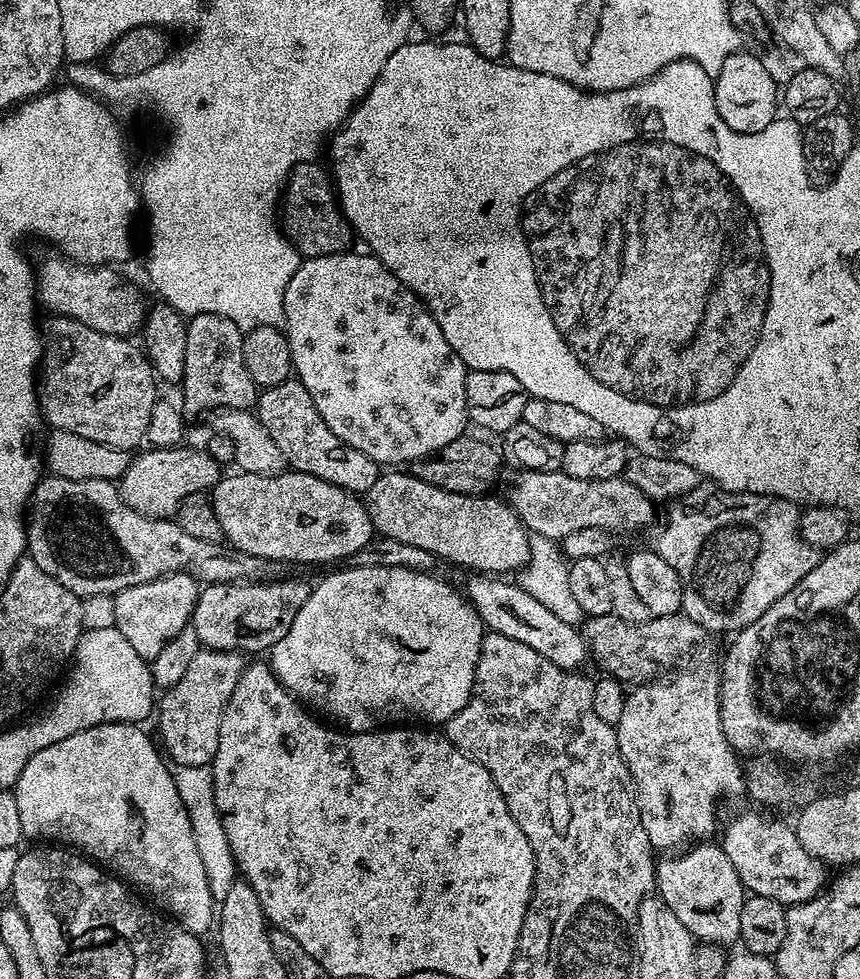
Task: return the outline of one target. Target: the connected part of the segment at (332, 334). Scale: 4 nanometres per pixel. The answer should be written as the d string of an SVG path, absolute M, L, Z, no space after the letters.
M349 250L335 252L329 256L309 256L301 259L298 270L292 275L286 286L282 328L288 338L295 379L300 380L302 386L306 386L306 390L310 390L310 398L314 398L314 406L318 406L318 414L322 414L326 426L330 426L330 430L334 430L334 434L338 434L338 438L342 438L342 442L346 442L346 446L354 446L354 450L362 450L362 454L366 454L377 464L404 466L407 465L404 464L407 460L423 461L442 446L454 442L454 438L465 435L464 424L466 425L468 411L466 406L468 372L464 363L458 358L458 354L454 354L450 342L446 342L438 322L434 322L434 318L428 313L422 301L382 261L377 260L371 254L363 255L359 256L356 250Z

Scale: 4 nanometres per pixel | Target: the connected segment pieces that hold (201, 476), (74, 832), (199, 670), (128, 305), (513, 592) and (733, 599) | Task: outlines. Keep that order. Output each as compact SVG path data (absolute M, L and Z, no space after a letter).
M184 447L141 451L141 456L129 463L122 477L122 492L133 508L138 508L149 516L172 518L175 517L182 498L199 492L207 493L215 488L216 483L222 479L222 464L211 456L207 447Z
M132 722L99 724L93 728L82 730L78 734L70 734L70 738L62 738L62 742L58 742L54 746L46 746L46 750L38 750L38 754L34 754L34 758L30 758L30 762L26 762L14 789L18 798L18 811L22 818L22 830L25 837L45 836L48 839L45 841L55 842L57 845L67 846L72 850L79 850L87 859L103 866L109 873L123 878L129 885L135 886L137 889L139 889L138 887L145 888L161 904L159 907L169 917L174 918L177 924L181 924L186 931L204 934L204 931L211 924L213 927L214 924L214 900L212 904L214 890L206 878L206 869L202 866L202 858L199 856L198 846L194 842L194 830L190 826L190 818L186 814L182 798L178 798L178 790L172 781L169 765L166 763L161 749L157 745L156 749L152 745L151 738L140 728L143 727Z
M201 647L200 652L194 654L193 660L190 661L186 674L182 674L182 682L178 682L173 688L167 689L161 695L164 696L161 700L159 697L160 736L164 739L162 748L167 759L173 765L198 766L199 768L211 765L214 754L218 750L218 730L222 726L224 707L228 701L228 696L234 694L234 686L245 667L246 660L240 652L219 652L213 648Z
M63 255L48 256L35 269L36 294L41 305L61 317L71 318L90 330L111 336L131 337L141 331L147 317L150 300L136 284L108 266L77 264Z
M476 574L468 584L466 596L480 616L485 627L491 631L502 634L504 637L514 638L537 650L550 662L554 662L560 669L577 671L588 660L588 651L579 629L555 617L542 602L535 601L526 590L522 590L519 583L504 582L502 578L495 578L484 574Z
M711 482L697 483L687 494L667 505L664 529L656 536L654 551L674 570L682 582L682 612L705 633L735 634L750 626L784 592L806 576L819 562L821 553L800 537L801 509L777 496L731 492Z

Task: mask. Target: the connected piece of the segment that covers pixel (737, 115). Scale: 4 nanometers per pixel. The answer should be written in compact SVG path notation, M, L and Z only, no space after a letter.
M737 50L731 52L722 62L720 71L715 73L716 105L718 114L732 130L739 132L757 132L766 130L770 122L777 119L776 104L778 108L778 84L772 77L772 72L752 52Z

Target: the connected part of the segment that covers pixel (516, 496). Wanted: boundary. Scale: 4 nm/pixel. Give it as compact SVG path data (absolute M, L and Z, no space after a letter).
M521 471L517 476L520 477L506 495L507 503L529 533L553 541L583 528L603 528L609 534L636 532L656 516L651 497L638 490L638 486L631 484L623 475L605 480L583 480L570 478L562 471Z

